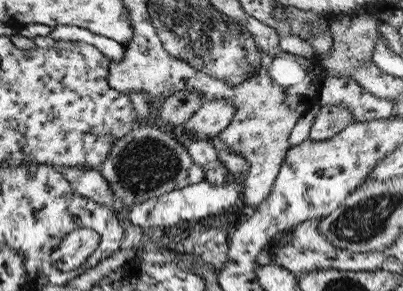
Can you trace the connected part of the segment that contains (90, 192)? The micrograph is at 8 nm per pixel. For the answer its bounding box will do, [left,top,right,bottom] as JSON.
[55,167,116,212]

